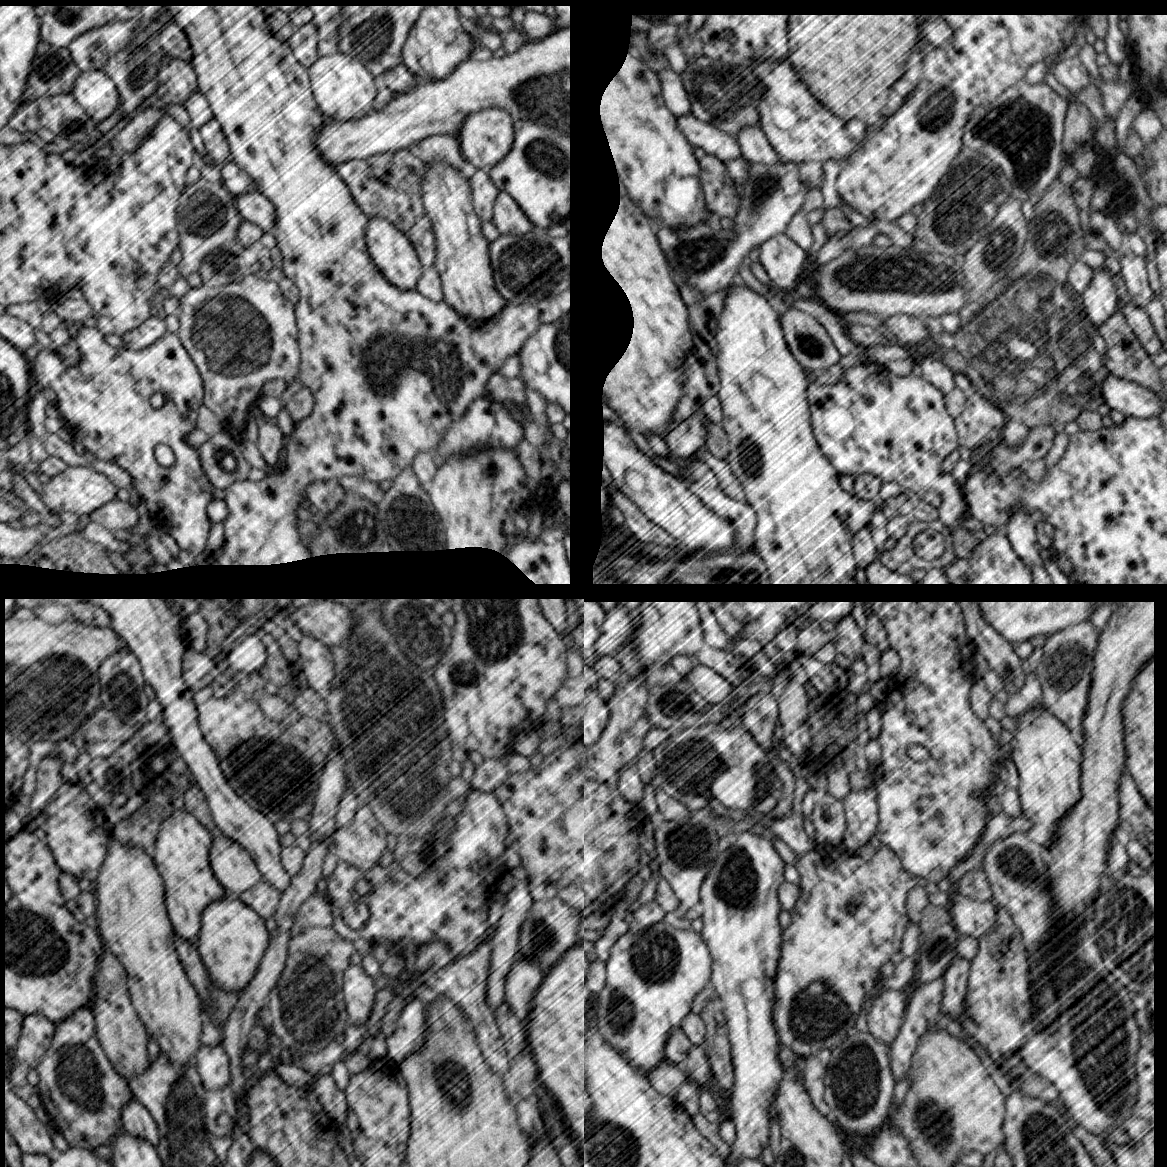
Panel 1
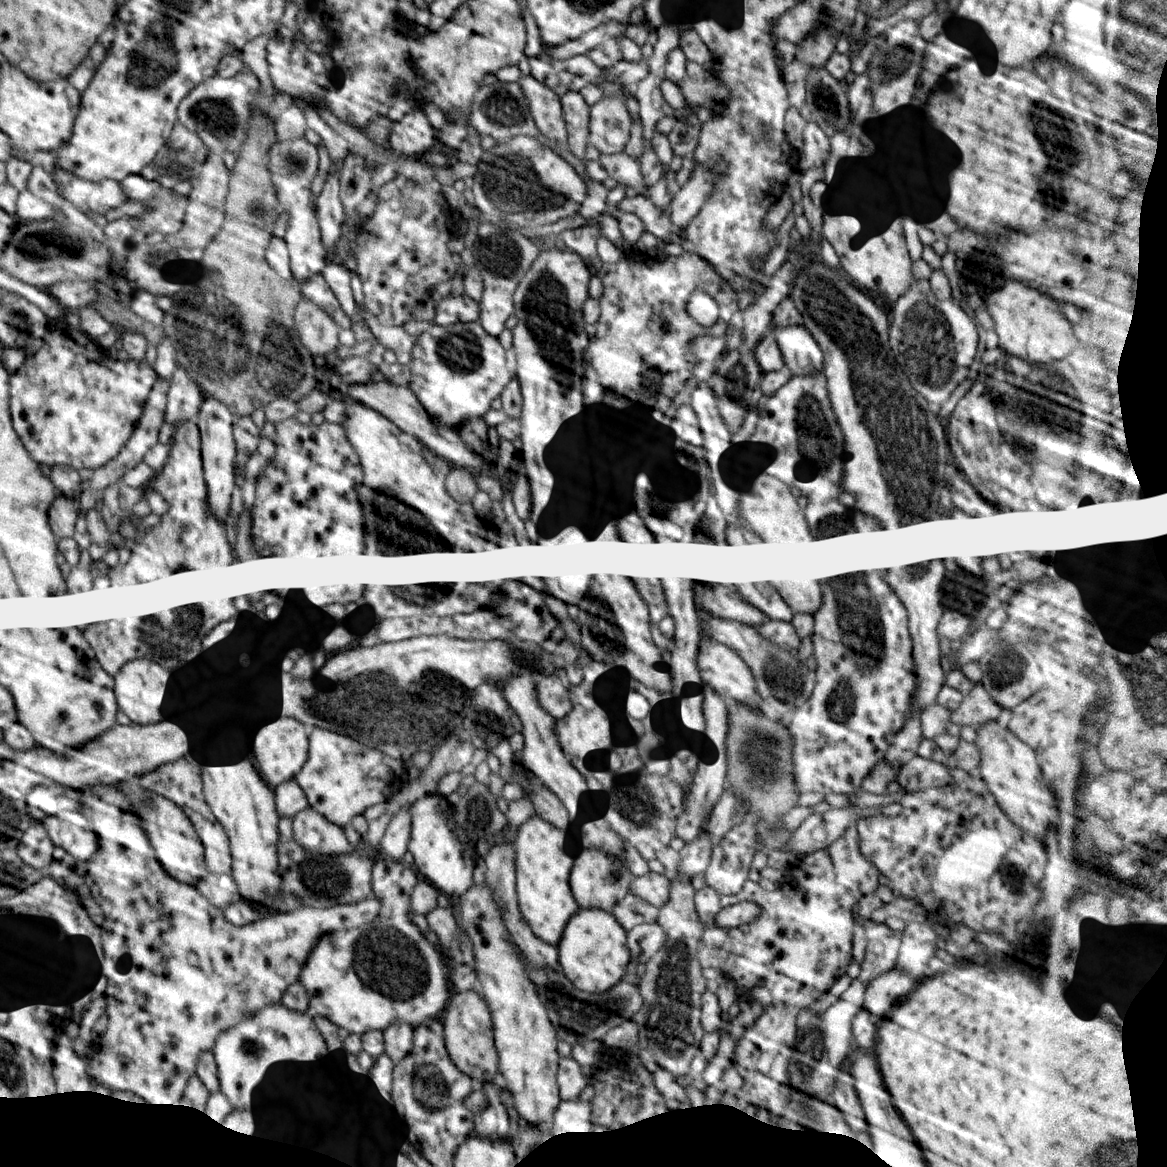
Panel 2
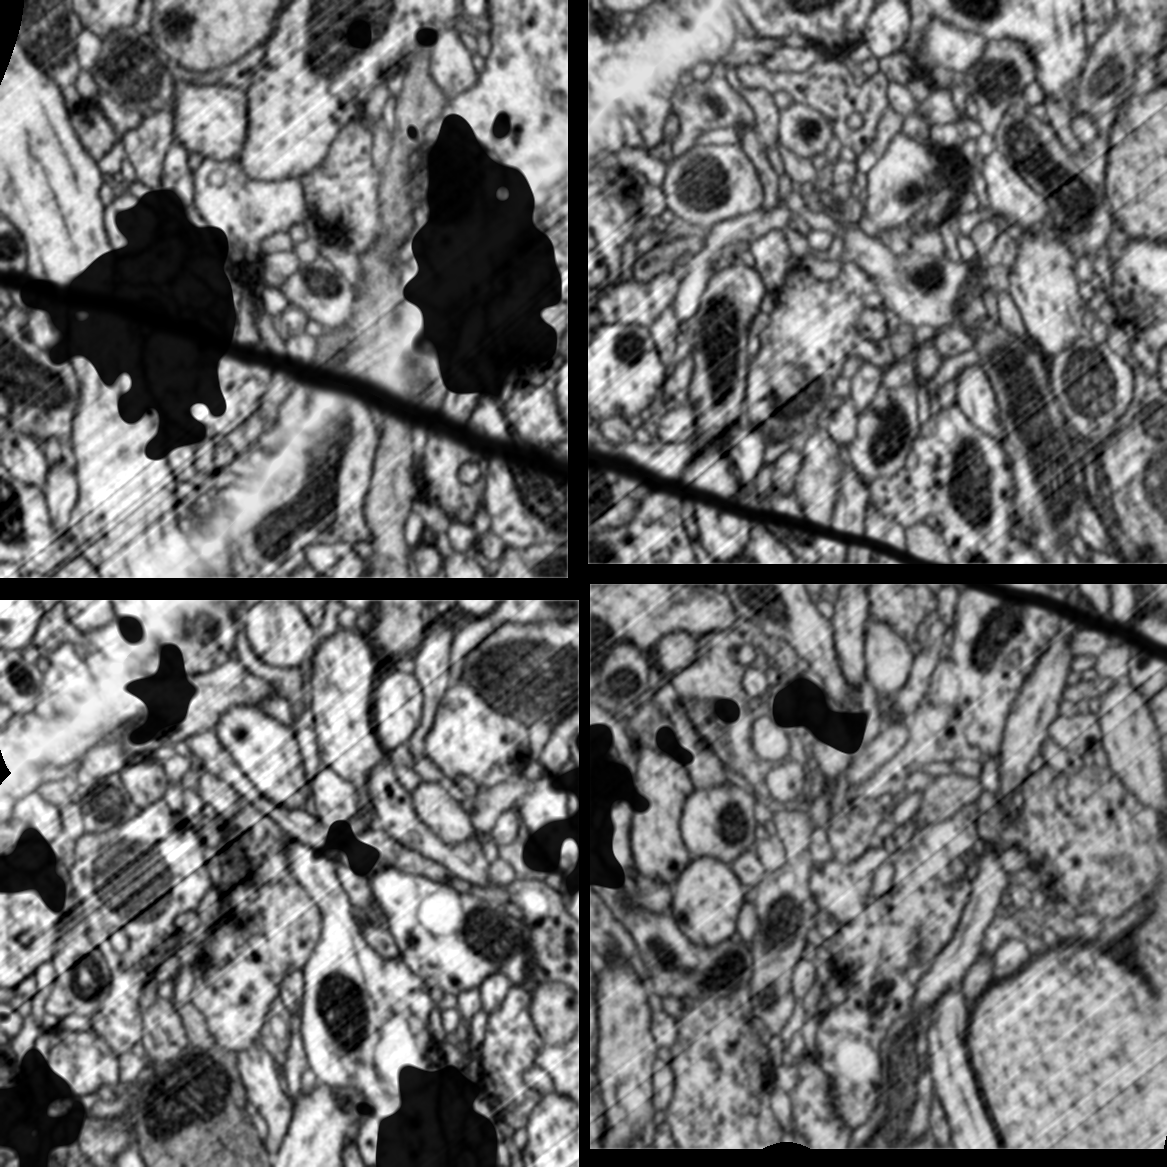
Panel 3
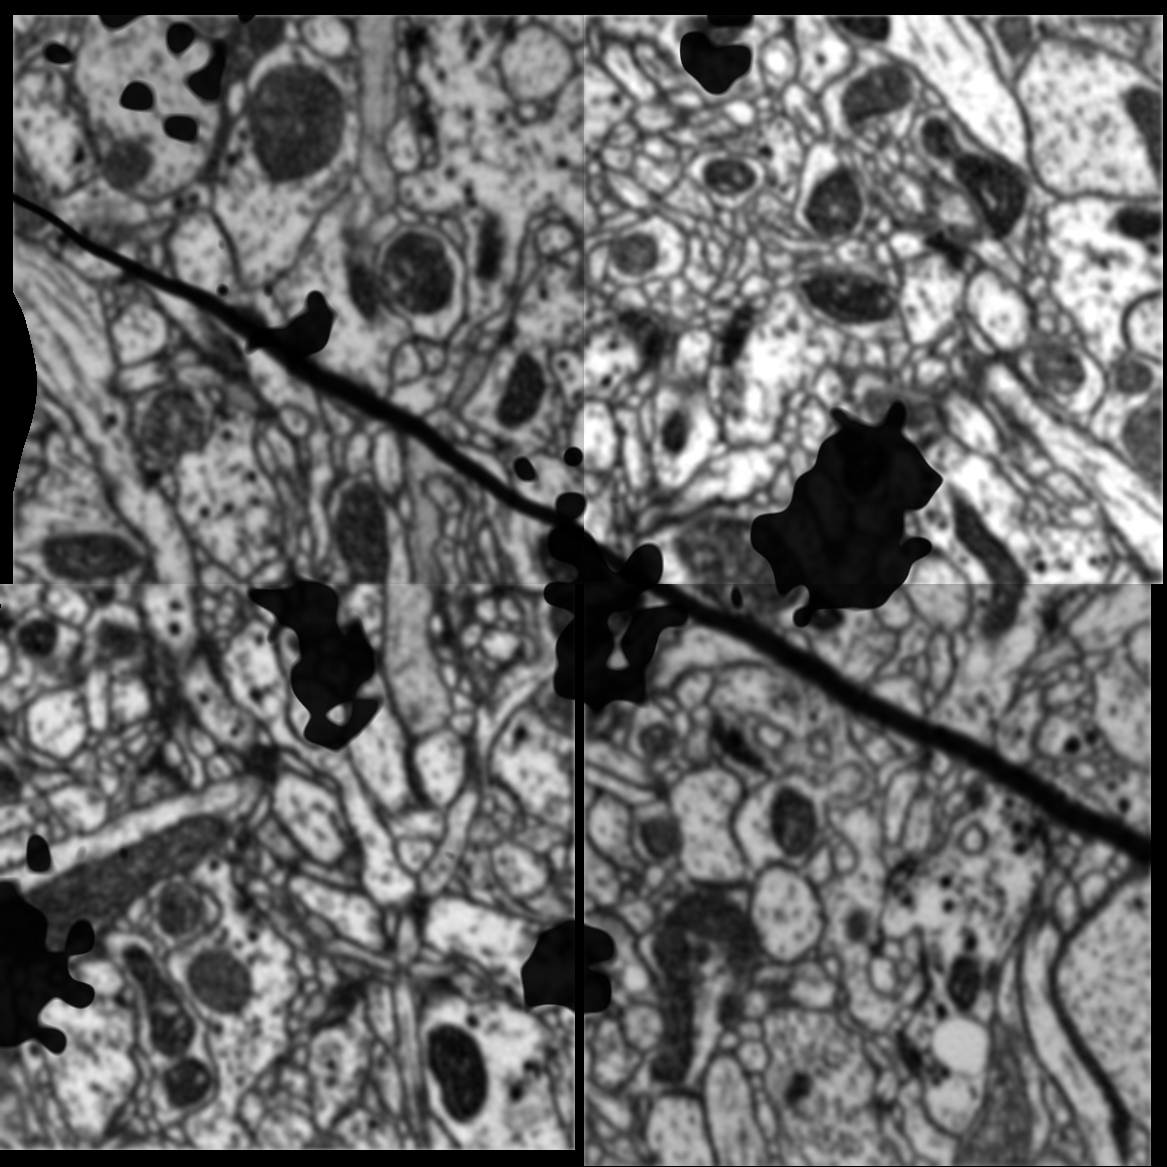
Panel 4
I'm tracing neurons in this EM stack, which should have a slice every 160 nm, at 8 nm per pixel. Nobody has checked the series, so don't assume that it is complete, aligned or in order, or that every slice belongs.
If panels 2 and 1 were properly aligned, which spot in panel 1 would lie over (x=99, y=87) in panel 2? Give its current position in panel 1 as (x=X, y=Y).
(x=888, y=117)

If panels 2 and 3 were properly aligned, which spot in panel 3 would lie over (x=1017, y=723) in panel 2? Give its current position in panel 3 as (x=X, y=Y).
(x=1161, y=710)

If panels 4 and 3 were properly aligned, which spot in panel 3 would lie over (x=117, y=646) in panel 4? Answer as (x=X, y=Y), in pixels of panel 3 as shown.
(x=68, y=521)

